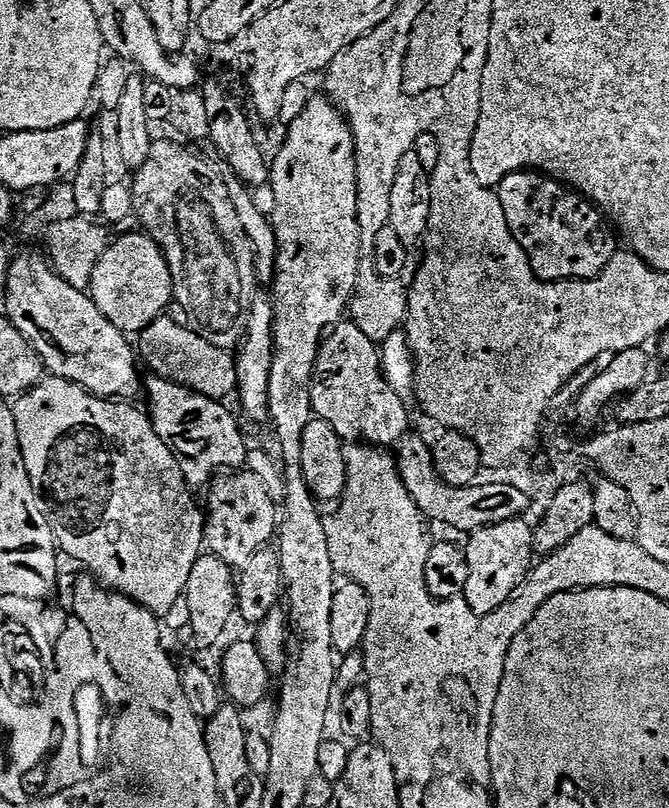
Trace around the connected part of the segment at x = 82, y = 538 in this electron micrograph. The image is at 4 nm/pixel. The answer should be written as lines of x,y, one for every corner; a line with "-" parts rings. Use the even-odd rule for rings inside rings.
59,376
59,378
52,378
48,382
47,380
41,381
30,391
25,392
13,403
14,406
14,419
12,419
12,424
15,428
15,437
17,439
18,445
21,448
22,461
29,465
28,476
31,478
31,489
34,490
37,495
34,498
34,503
37,505
37,515
40,515
40,519
44,520
45,527
49,530
50,546
55,552
60,553
64,558
65,556
74,560
78,564
85,564
85,568
91,575
97,580
97,583
104,589
111,591
113,593
121,594
148,609
150,612
155,613
156,616
164,618
168,611
175,606
176,603
181,603
182,597
185,595
186,589
188,587
188,579
190,578
190,570
194,570
196,561
198,559
197,553
192,553
192,532
187,528
188,520
184,517
184,503
188,500
188,495
190,495
190,489
188,483
184,480
184,475
180,469
180,463
176,461
176,455
164,445
160,439
154,434
151,423
146,422
145,413
140,409
140,411
126,405
126,402
109,402
107,399
99,398
97,396
90,395
83,388
77,388
75,383
72,383
69,379

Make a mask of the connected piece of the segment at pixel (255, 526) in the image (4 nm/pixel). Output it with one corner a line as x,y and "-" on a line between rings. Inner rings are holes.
244,474
225,475
220,478
225,480
217,479
207,489
208,521
204,524
207,551
229,566
245,564
259,548
269,543
268,539
271,541
277,535
278,509
272,504
265,481
263,484
256,476
240,475

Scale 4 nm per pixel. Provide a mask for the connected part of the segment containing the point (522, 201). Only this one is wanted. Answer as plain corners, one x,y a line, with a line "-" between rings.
535,170
510,174
498,189
500,205
512,236
522,246
532,267
532,274
541,282
557,280
593,280
611,262
618,251
617,237
608,236
606,217
592,201
573,192
558,180
553,180

